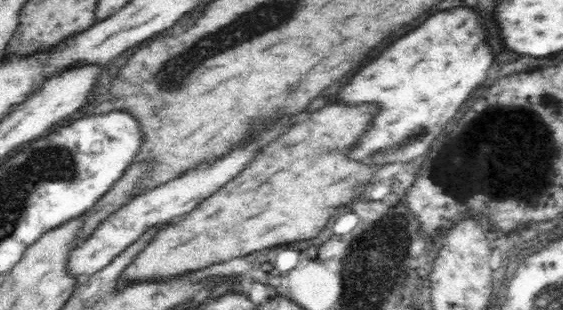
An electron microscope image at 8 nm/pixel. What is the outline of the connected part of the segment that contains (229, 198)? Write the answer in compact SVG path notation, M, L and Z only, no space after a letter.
M327 104L315 112L299 115L293 126L261 150L237 177L201 201L191 212L158 228L156 236L134 258L125 278L169 278L169 274L189 274L189 270L203 270L211 264L221 264L277 244L315 238L327 226L329 218L339 214L337 210L341 206L357 198L353 195L357 194L357 188L379 172L347 157L349 146L367 130L375 114L377 107L373 104Z

